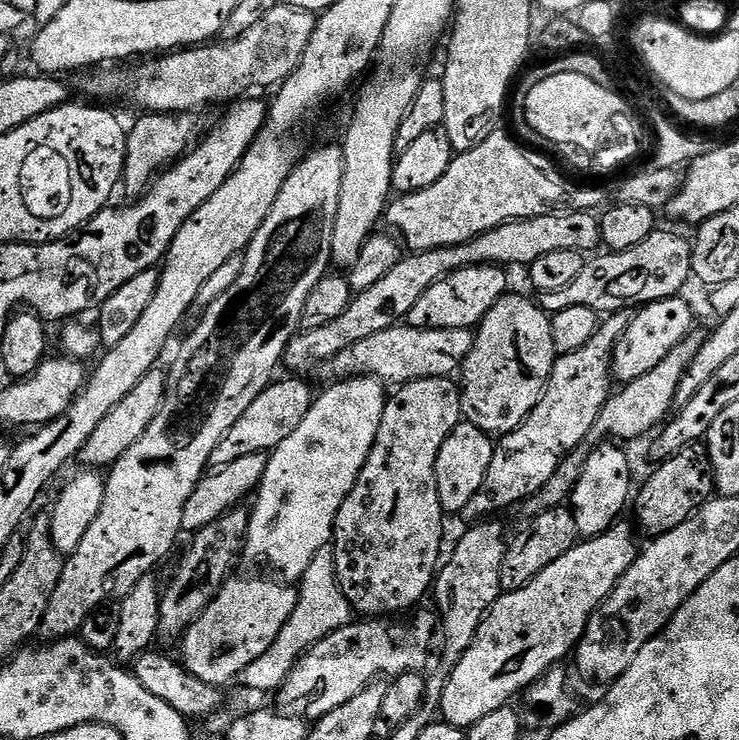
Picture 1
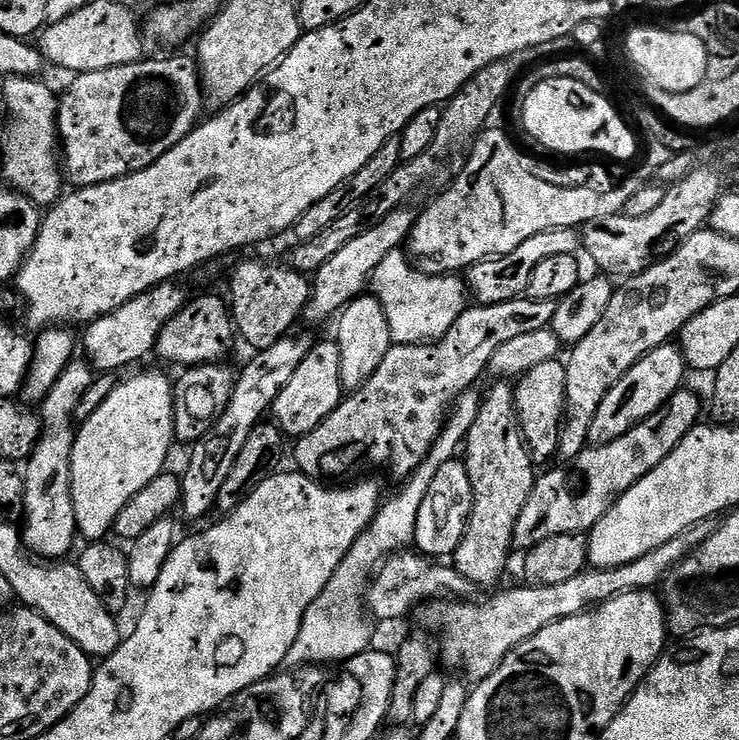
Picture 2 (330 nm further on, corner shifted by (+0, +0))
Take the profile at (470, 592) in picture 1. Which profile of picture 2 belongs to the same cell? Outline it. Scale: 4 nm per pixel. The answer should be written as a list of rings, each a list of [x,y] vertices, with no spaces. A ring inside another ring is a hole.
[[[496,382],[481,399],[478,418],[474,418],[474,426],[470,426],[470,434],[462,448],[462,459],[470,474],[472,487],[472,516],[468,519],[468,529],[464,531],[462,542],[454,553],[454,567],[469,585],[496,584],[504,576],[508,568],[508,559],[514,553],[514,526],[518,526],[518,514],[526,506],[532,487],[536,485],[537,465],[533,464],[528,453],[528,445],[520,432],[520,419],[516,409],[516,389],[511,383]]]

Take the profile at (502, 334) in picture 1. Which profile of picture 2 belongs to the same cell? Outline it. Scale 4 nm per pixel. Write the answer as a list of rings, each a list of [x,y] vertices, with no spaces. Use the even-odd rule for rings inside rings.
[[[557,358],[550,362],[541,362],[534,370],[515,381],[516,409],[520,419],[520,432],[528,445],[528,453],[533,464],[544,466],[551,456],[560,450],[560,427],[564,425],[564,403],[566,402],[565,361]],[[545,463],[545,464],[544,464]],[[544,464],[544,465],[543,465]]]

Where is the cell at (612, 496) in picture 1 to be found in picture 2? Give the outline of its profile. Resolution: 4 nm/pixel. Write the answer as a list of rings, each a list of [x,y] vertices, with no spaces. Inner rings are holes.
[[[669,342],[650,350],[650,354],[630,366],[630,370],[622,374],[614,390],[610,390],[606,398],[602,398],[602,406],[598,406],[598,414],[594,414],[594,422],[590,425],[589,445],[614,442],[622,438],[622,434],[629,432],[635,424],[650,418],[650,414],[658,411],[674,393],[680,391],[685,383],[684,372],[686,373],[684,355],[675,343]]]

